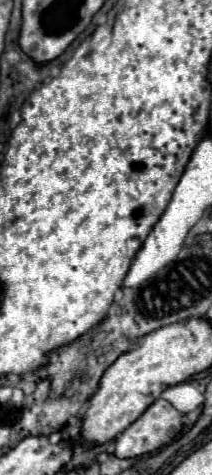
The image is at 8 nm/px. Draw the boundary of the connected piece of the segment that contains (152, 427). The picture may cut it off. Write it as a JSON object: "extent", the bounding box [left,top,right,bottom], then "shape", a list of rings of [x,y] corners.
{"extent":[115,400,183,458],"shape":[[[155,400],[115,438],[115,456],[137,458],[167,446],[183,428],[181,418],[181,412],[177,412],[167,400]]]}

